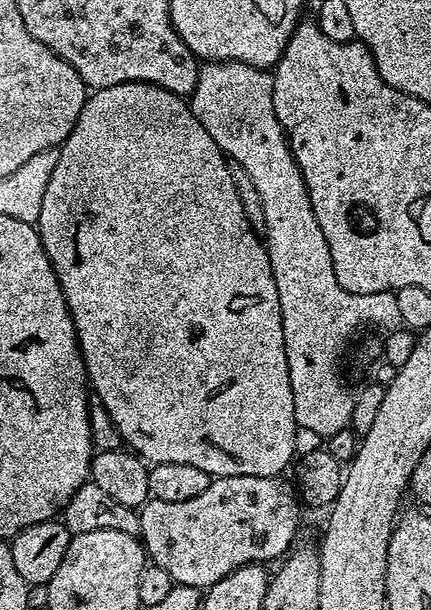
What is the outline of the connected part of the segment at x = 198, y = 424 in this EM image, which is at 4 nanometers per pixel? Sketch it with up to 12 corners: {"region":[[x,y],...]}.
{"region":[[95,90],[38,232],[145,462],[278,477],[278,287],[191,104]]}

